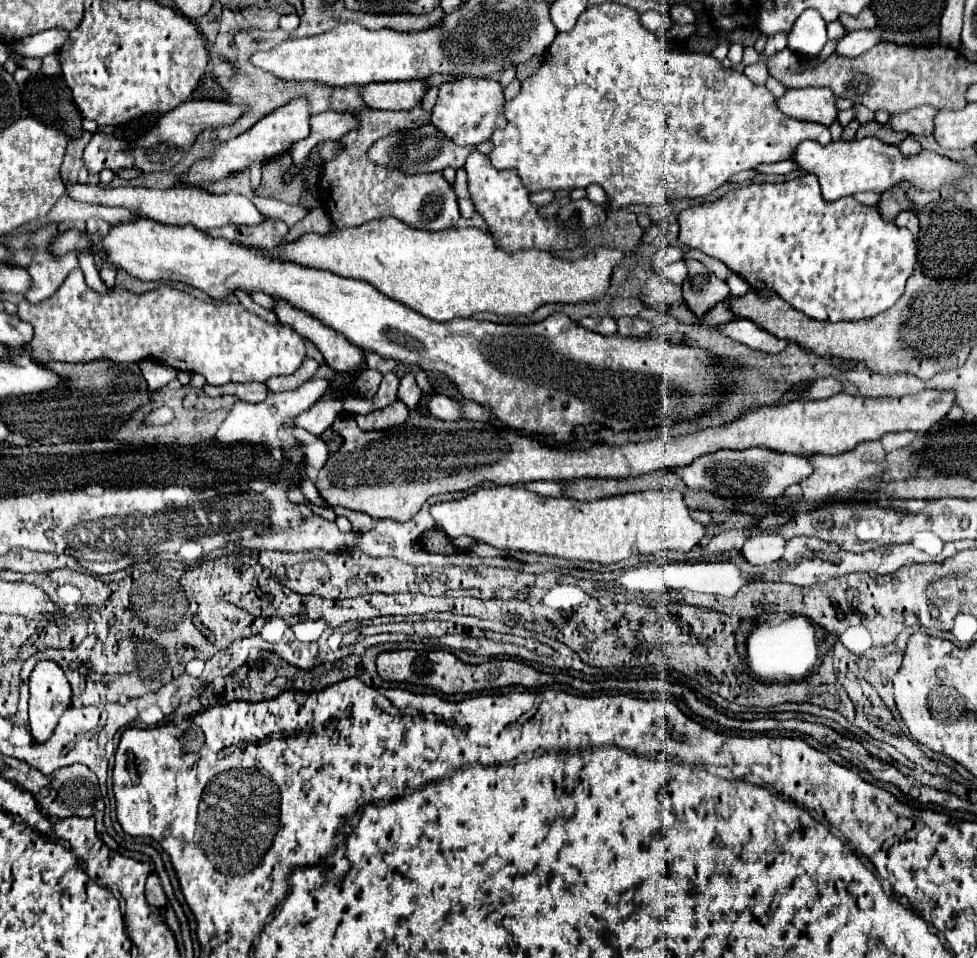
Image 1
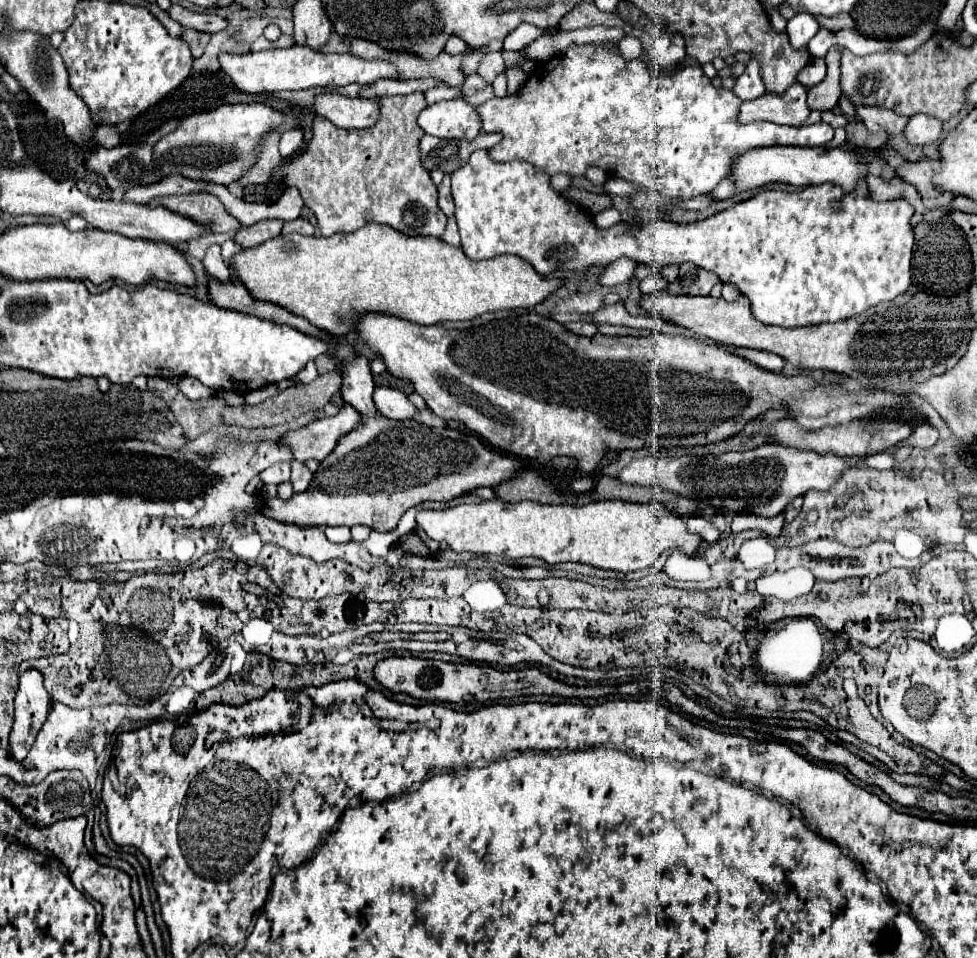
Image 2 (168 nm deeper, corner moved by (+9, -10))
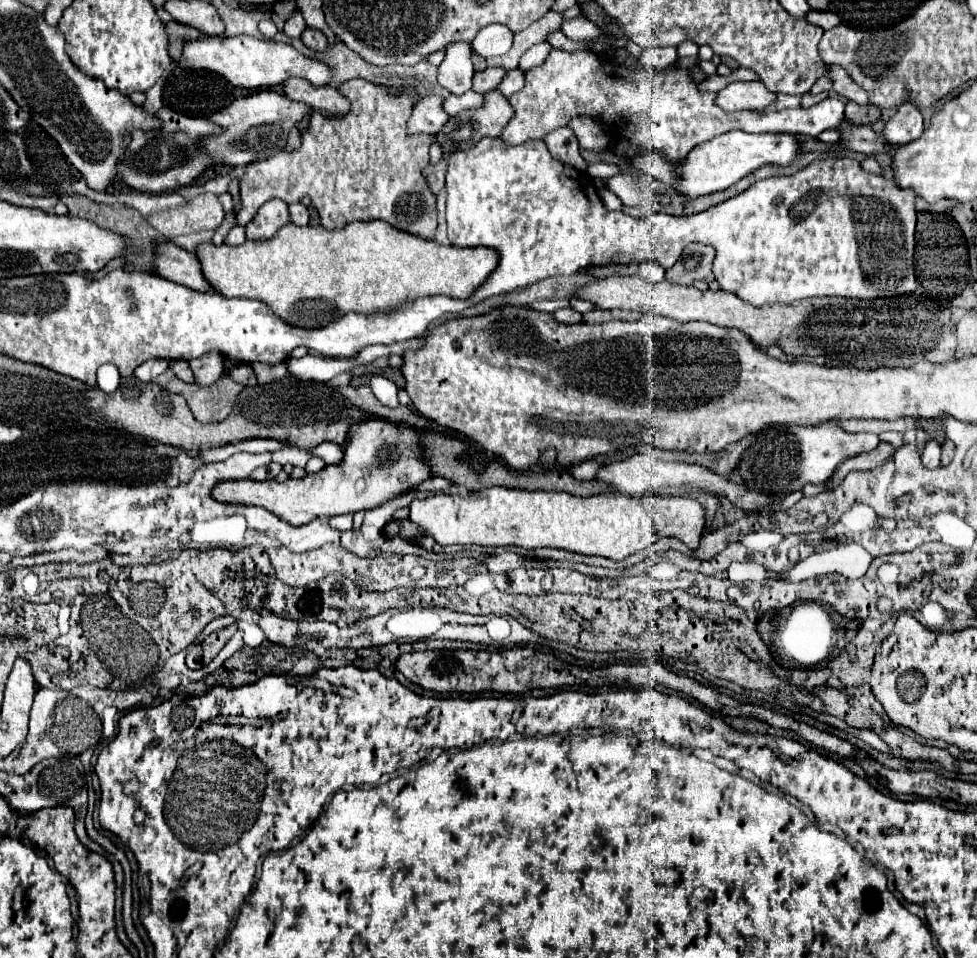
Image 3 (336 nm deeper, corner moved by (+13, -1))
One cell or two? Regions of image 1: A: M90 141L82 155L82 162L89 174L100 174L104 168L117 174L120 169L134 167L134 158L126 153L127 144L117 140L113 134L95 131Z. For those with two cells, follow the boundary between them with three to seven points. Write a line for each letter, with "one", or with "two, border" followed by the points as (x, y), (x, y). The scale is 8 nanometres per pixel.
A: one

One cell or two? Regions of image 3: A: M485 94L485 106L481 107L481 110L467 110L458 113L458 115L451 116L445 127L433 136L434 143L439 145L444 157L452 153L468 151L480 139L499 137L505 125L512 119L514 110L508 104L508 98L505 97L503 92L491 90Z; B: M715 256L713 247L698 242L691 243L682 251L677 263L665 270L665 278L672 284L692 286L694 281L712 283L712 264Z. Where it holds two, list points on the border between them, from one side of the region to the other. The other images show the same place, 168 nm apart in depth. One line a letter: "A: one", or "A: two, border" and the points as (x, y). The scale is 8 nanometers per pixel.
A: one
B: one

